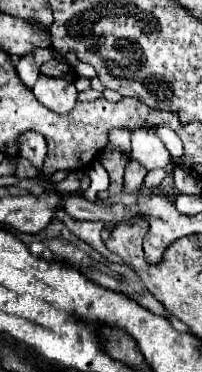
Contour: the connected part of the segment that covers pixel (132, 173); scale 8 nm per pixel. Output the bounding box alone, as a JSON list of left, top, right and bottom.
[124,160,142,194]

